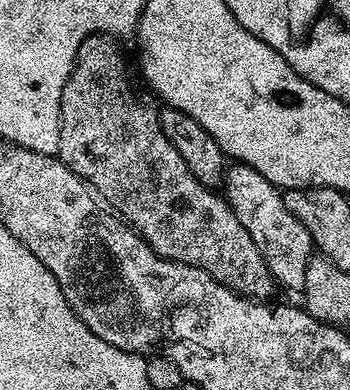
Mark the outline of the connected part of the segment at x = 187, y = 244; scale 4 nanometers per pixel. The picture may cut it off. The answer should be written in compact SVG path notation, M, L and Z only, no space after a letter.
M95 34L80 46L62 95L58 159L84 177L162 259L203 268L238 295L269 301L276 281L256 250L256 242L240 226L240 218L225 199L215 189L204 187L188 170L160 126L155 97L136 76L134 81L114 44L111 37Z

